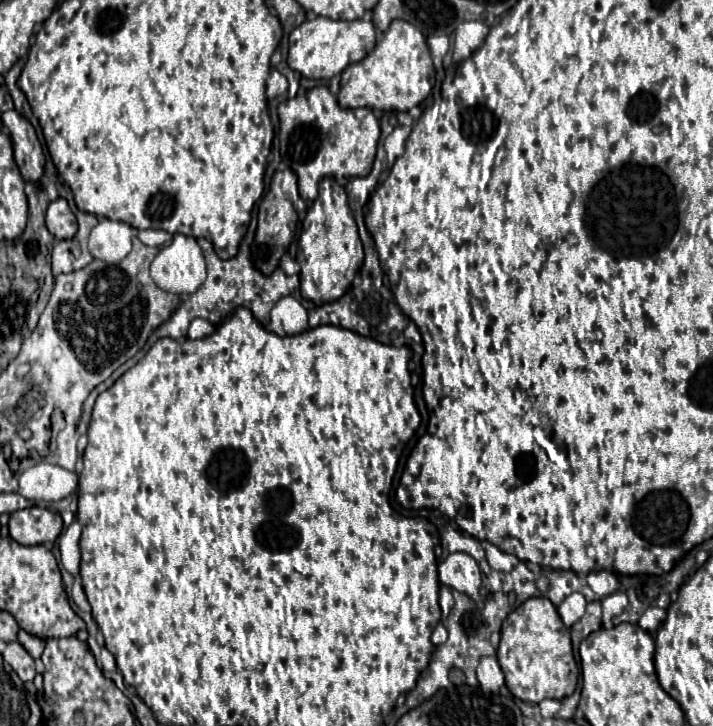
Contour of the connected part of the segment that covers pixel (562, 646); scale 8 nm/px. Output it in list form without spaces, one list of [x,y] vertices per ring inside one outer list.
[[[528,598],[520,604],[520,608],[508,614],[502,624],[498,664],[506,676],[508,690],[524,702],[538,704],[544,698],[562,700],[574,692],[578,682],[578,666],[572,654],[570,632],[548,598]]]

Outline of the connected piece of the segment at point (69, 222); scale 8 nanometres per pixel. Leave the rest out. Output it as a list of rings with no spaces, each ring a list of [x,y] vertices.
[[[58,198],[54,202],[50,202],[48,212],[45,215],[46,226],[48,230],[58,238],[58,240],[66,240],[72,238],[78,230],[78,222],[76,216],[72,214],[68,202],[64,198]]]

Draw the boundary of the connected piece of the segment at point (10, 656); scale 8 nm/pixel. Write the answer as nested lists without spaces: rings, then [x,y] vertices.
[[[8,642],[8,648],[4,652],[4,660],[14,668],[14,672],[20,676],[22,682],[34,680],[34,676],[36,676],[34,658],[18,642]]]

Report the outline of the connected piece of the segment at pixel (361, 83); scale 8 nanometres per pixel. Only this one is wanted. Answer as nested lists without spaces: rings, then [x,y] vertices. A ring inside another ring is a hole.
[[[392,20],[390,28],[374,50],[364,60],[350,64],[342,72],[338,104],[342,108],[368,106],[378,110],[410,110],[430,94],[432,70],[434,64],[424,34],[406,20]]]

